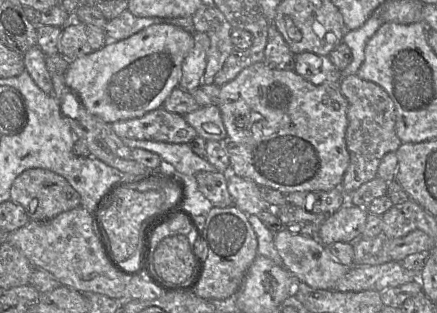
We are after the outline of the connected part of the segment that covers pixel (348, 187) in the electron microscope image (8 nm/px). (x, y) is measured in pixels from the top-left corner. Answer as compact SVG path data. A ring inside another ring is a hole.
M354 74L342 78L338 87L348 102L346 147L349 152L349 166L341 189L345 194L350 194L364 183L375 179L381 159L386 154L395 152L402 142L395 130L395 106L380 86Z

